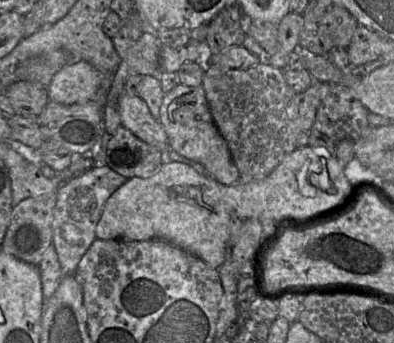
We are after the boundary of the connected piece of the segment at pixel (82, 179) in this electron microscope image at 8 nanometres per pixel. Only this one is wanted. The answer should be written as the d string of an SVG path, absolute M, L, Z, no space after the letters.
M107 166L93 167L72 178L57 191L52 245L57 252L63 275L75 274L81 258L96 239L96 226L106 201L127 180Z

